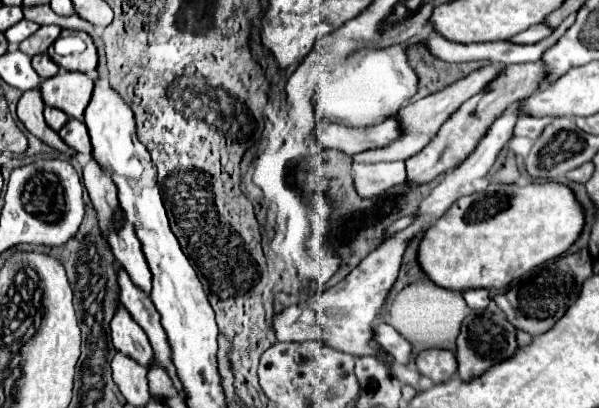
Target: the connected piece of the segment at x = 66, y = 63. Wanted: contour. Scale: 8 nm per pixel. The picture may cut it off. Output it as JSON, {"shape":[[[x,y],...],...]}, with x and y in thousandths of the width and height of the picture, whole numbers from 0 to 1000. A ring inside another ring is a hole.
{"shape":[[[124,78],[124,83],[134,88],[134,93],[147,108],[147,118],[144,118],[137,132],[97,137],[97,132],[90,127],[90,118],[83,113],[83,123],[80,123],[83,142],[87,142],[97,162],[104,162],[104,167],[110,167],[110,172],[127,172],[127,176],[154,176],[154,172],[160,172],[160,167],[164,167],[164,123],[160,123],[160,108],[157,108],[154,88],[144,83],[144,78]]]}

